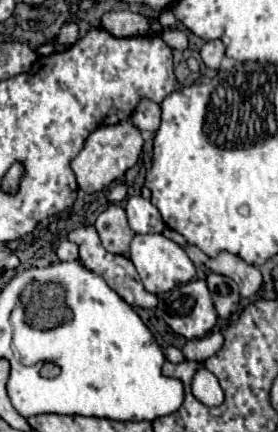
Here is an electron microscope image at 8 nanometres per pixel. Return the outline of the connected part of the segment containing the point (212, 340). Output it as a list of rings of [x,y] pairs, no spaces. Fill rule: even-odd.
[[[212,331],[210,335],[202,337],[202,339],[190,339],[184,347],[182,353],[186,359],[190,361],[206,361],[208,357],[212,357],[218,349],[222,347],[222,333],[220,331]]]

